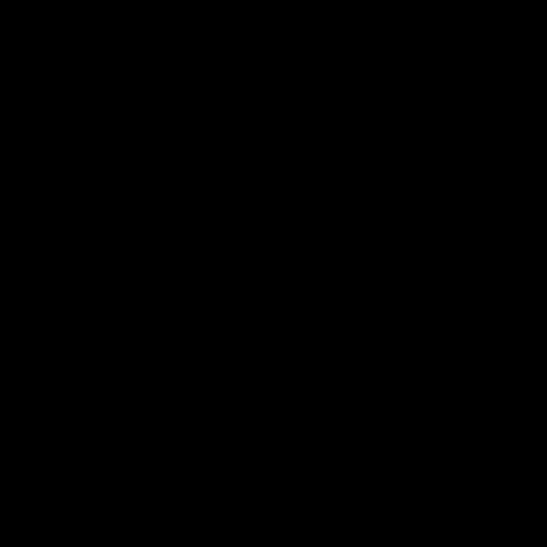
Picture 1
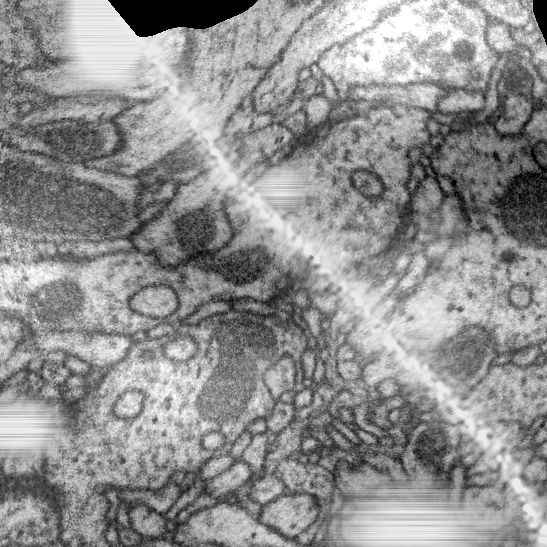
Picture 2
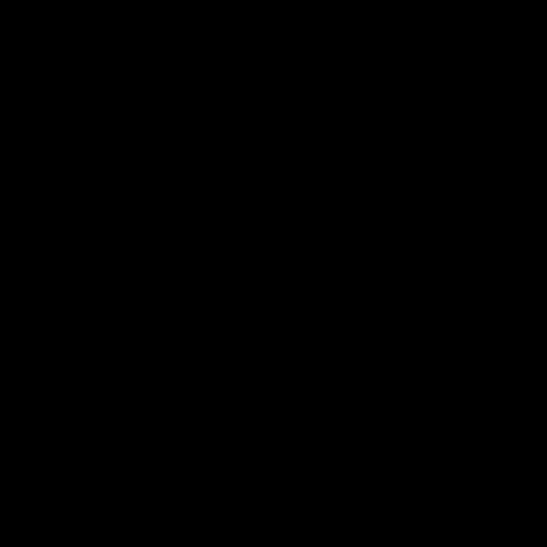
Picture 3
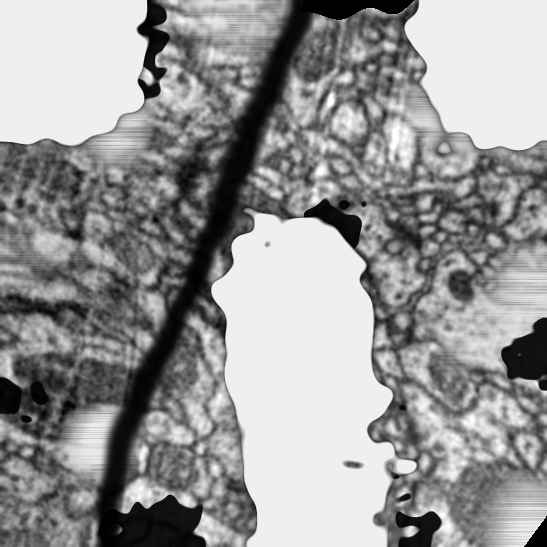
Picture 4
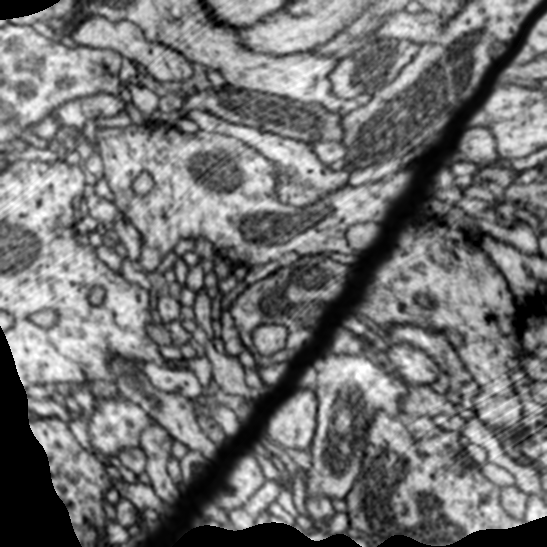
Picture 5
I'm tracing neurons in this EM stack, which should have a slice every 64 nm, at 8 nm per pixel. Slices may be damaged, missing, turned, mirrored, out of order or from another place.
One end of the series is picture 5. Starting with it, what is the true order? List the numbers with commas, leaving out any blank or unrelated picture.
5, 2, 4

